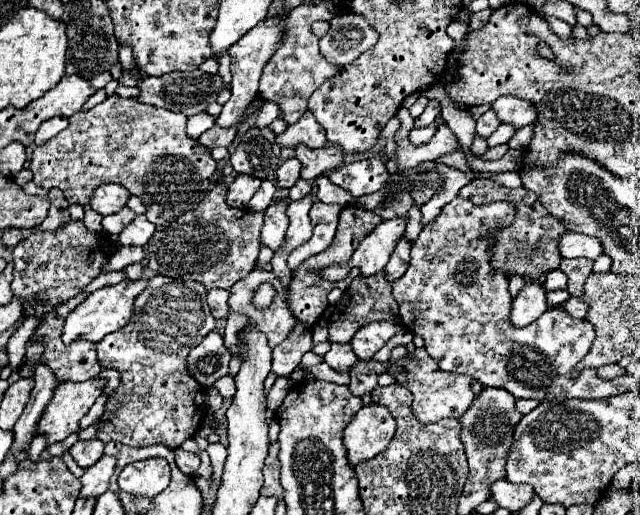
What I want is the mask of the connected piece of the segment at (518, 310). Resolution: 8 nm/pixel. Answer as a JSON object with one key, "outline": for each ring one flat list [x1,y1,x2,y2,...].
{"outline":[[526,282,520,294,514,298,512,308,512,324,516,326,528,326,532,324,540,314,544,314,548,308,546,304,546,288,536,282]]}

